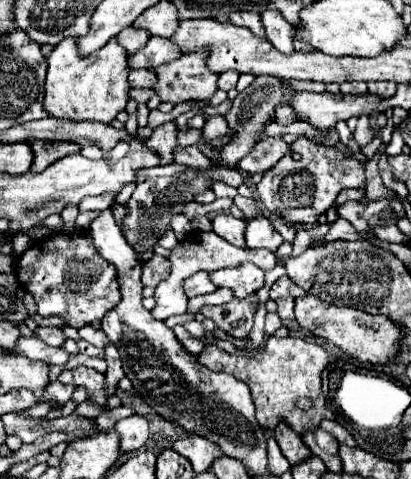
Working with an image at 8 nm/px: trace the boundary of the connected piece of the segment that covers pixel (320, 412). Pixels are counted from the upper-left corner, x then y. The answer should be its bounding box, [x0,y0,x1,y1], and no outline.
[197,337,333,435]

